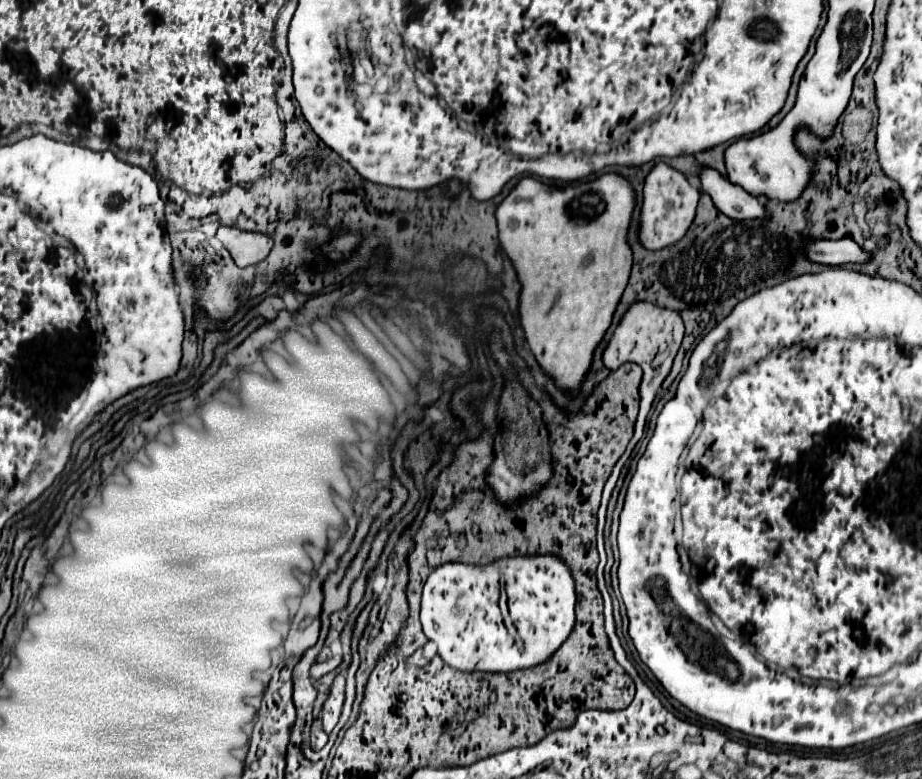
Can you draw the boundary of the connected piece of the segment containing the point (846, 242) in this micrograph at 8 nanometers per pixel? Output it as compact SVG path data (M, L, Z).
M849 237L839 241L813 241L809 245L809 257L825 265L865 265L871 261L871 255Z

